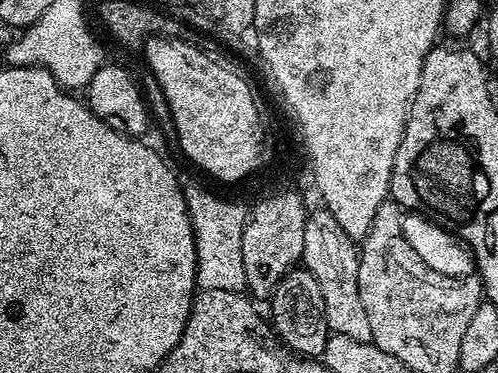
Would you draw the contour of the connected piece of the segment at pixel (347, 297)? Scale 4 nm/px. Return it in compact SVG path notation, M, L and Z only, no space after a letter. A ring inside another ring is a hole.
M318 207L310 212L305 218L305 230L303 231L303 251L301 261L304 268L315 275L319 283L319 291L323 291L323 307L325 308L325 319L329 322L329 328L334 333L343 333L353 339L360 341L372 341L371 322L367 320L367 311L363 311L363 299L359 299L359 271L357 270L357 258L359 256L358 246L354 238L345 234L343 227L329 214L329 210Z

